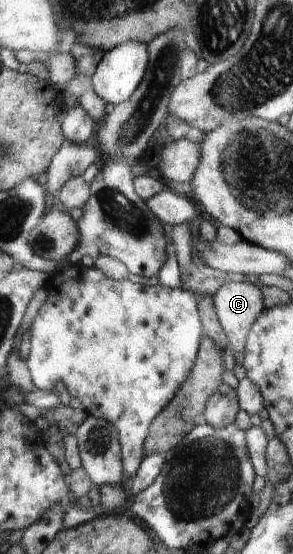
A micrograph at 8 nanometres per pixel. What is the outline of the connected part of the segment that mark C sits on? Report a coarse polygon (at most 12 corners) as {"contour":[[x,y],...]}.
{"contour":[[254,281],[228,282],[213,296],[228,337],[245,351],[250,327],[264,311]]}

